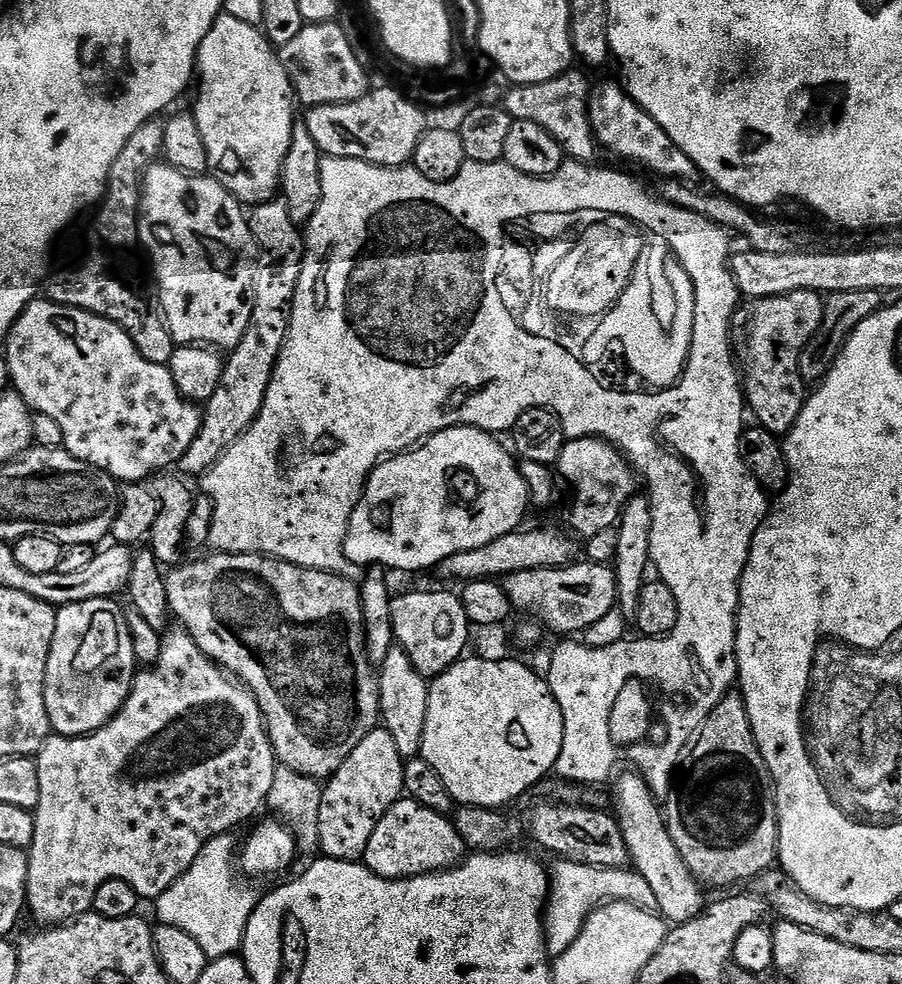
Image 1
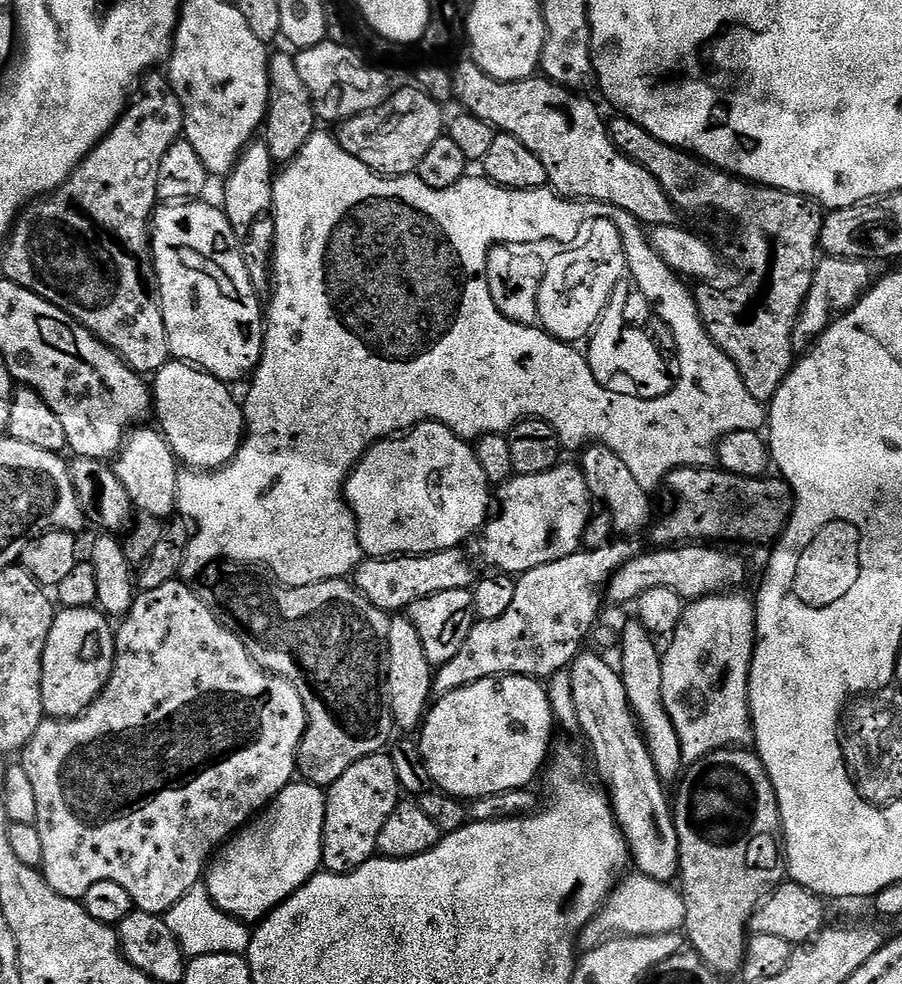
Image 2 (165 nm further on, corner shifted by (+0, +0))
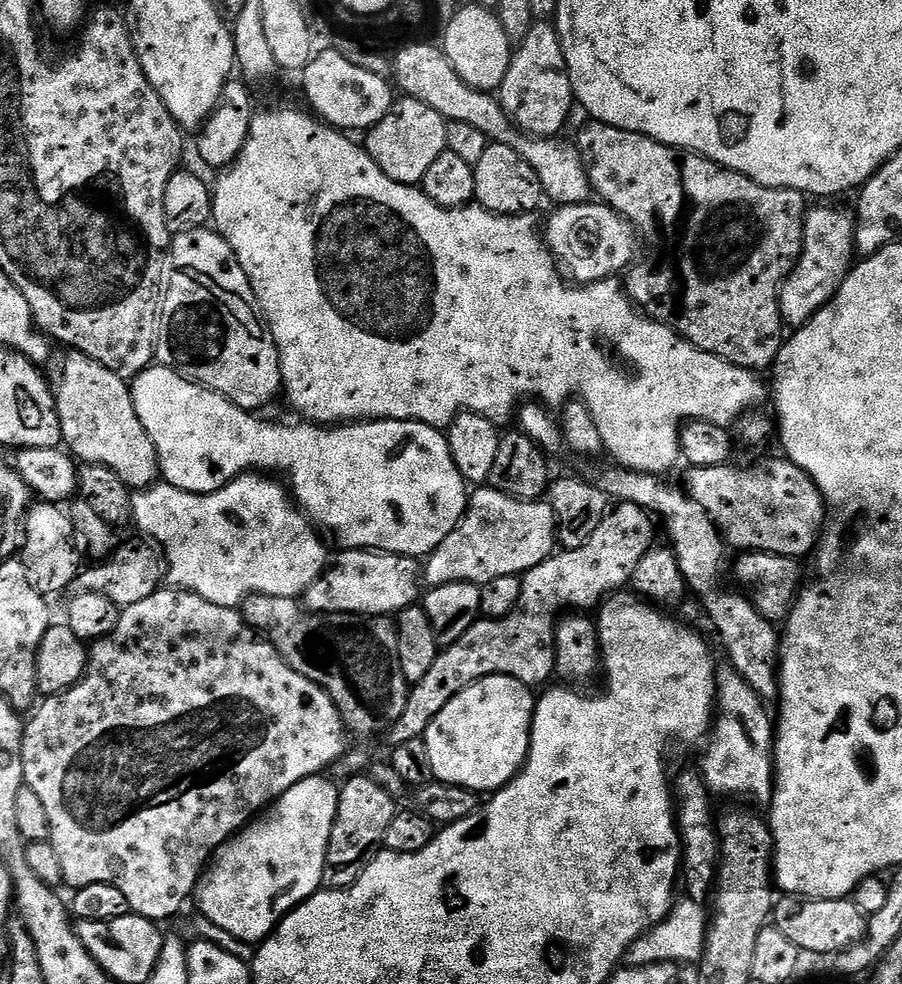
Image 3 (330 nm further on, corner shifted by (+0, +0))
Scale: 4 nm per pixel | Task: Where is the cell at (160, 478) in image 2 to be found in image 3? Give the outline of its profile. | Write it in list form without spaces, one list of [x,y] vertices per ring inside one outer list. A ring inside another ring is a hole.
[[[71,350],[63,354],[65,356],[60,364],[60,373],[57,374],[56,380],[54,378],[54,393],[57,414],[61,422],[63,447],[77,461],[84,464],[101,464],[114,470],[114,474],[118,474],[118,478],[122,478],[122,482],[126,482],[133,490],[152,487],[162,476],[160,459],[150,434],[146,434],[146,426],[142,426],[142,418],[138,418],[138,410],[134,410],[134,398],[129,381],[114,374],[114,370],[106,370],[106,366],[94,362],[86,354]]]

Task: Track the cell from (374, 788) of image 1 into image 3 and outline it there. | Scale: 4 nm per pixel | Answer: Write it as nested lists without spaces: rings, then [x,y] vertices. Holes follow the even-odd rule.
[[[361,774],[345,779],[339,785],[340,797],[334,826],[330,830],[328,860],[324,864],[324,884],[329,888],[348,888],[366,870],[383,845],[390,822],[394,822],[398,804],[371,775]]]

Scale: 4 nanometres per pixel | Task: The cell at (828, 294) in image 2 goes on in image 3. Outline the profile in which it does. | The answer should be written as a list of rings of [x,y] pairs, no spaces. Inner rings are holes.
[[[836,208],[807,209],[800,259],[780,288],[780,313],[789,329],[798,329],[813,320],[835,298],[852,271],[858,253],[856,226],[853,217],[849,213],[848,216]]]

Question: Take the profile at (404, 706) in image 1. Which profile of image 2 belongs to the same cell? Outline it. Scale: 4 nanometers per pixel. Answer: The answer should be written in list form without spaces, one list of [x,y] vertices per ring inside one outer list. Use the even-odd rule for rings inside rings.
[[[396,614],[390,619],[390,646],[388,647],[388,683],[392,705],[392,722],[401,733],[412,734],[423,725],[433,699],[432,682],[434,665],[426,658],[422,638],[414,622],[406,614]]]

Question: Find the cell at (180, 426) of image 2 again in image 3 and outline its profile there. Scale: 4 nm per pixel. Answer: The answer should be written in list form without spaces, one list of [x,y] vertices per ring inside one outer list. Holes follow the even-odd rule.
[[[153,366],[146,369],[142,374],[138,374],[135,380],[131,381],[130,387],[132,397],[134,398],[134,410],[138,410],[138,418],[142,418],[142,426],[146,426],[146,434],[150,434],[150,438],[158,450],[160,471],[167,483],[187,492],[217,492],[220,488],[225,488],[236,477],[251,473],[253,470],[263,470],[268,474],[285,472],[292,479],[290,492],[297,505],[325,533],[327,533],[326,531],[333,532],[336,535],[337,542],[340,543],[339,547],[341,549],[362,548],[374,552],[393,552],[395,556],[427,558],[460,525],[460,519],[462,519],[464,513],[468,510],[470,485],[464,479],[452,457],[450,446],[448,445],[448,437],[441,429],[432,428],[428,424],[423,424],[417,420],[341,422],[335,426],[299,422],[300,424],[294,425],[293,428],[288,424],[267,424],[266,421],[259,420],[256,417],[259,415],[253,414],[247,408],[238,407],[233,400],[227,400],[225,396],[218,394],[213,388],[205,388],[203,384],[197,384],[196,381],[189,380],[187,376],[180,375],[179,372],[176,372],[172,368],[165,368],[163,366]]]

